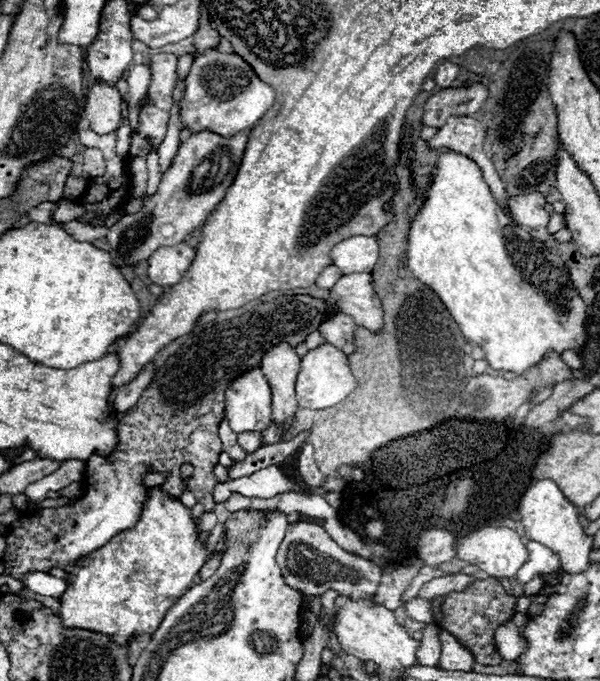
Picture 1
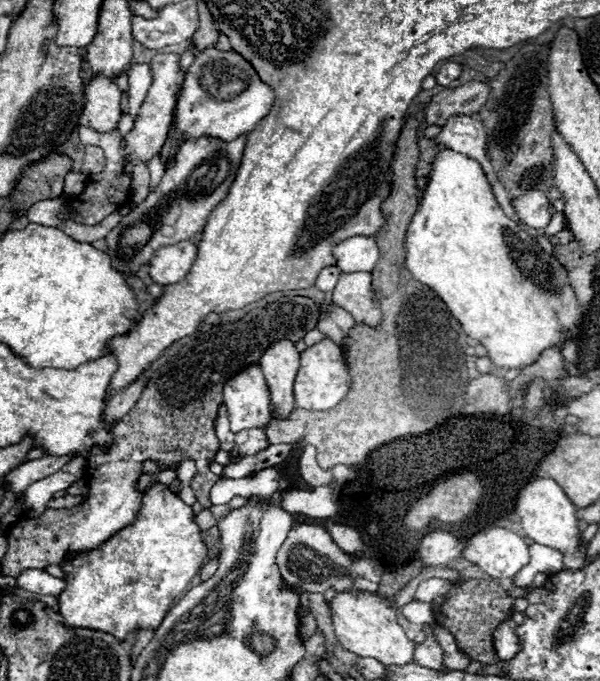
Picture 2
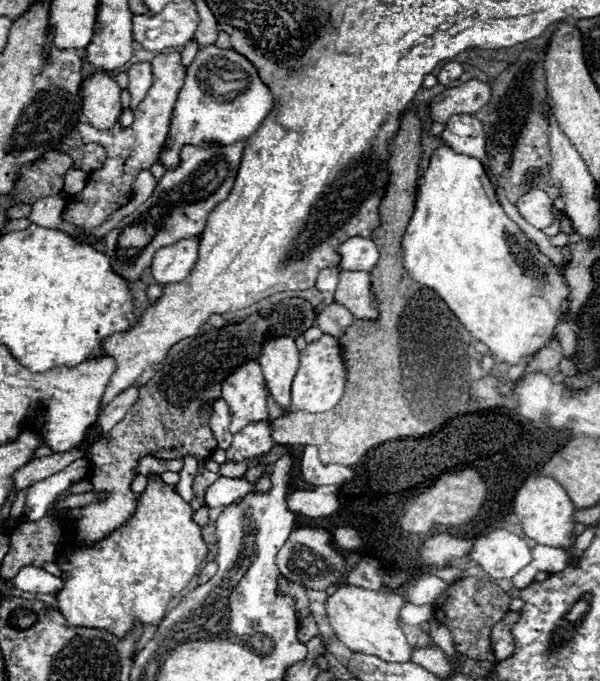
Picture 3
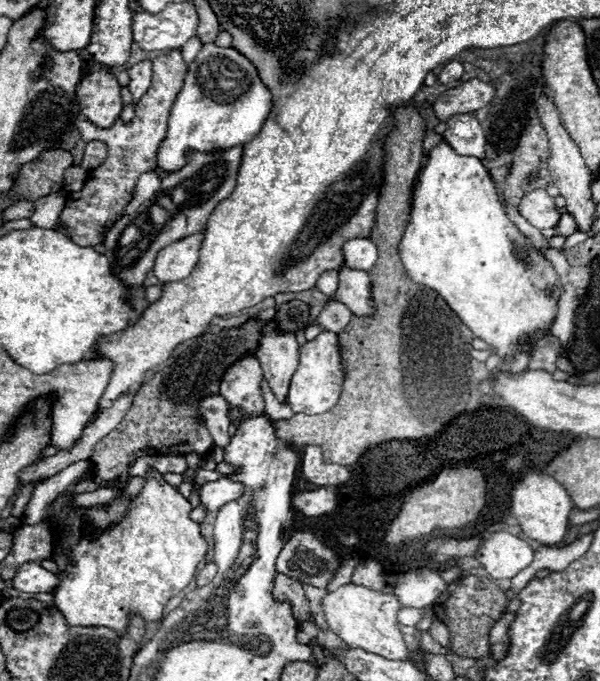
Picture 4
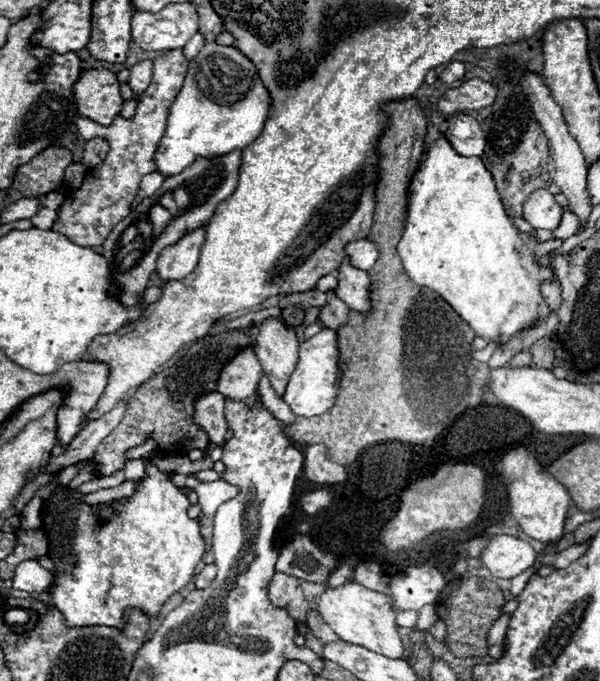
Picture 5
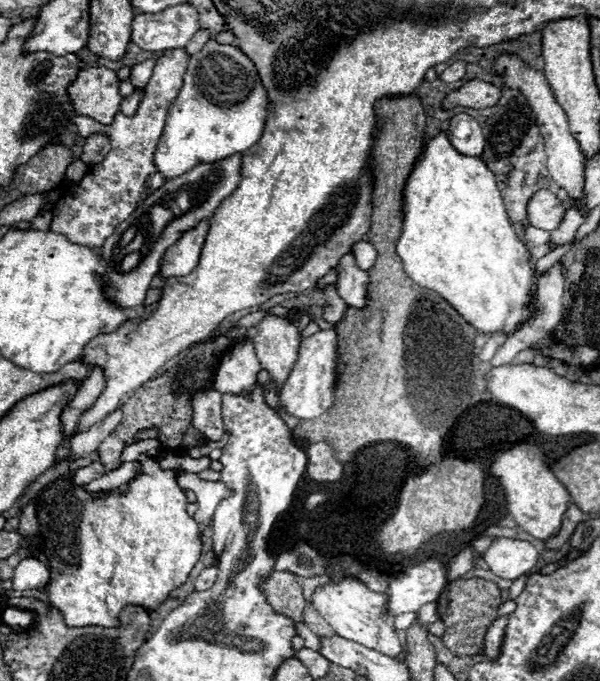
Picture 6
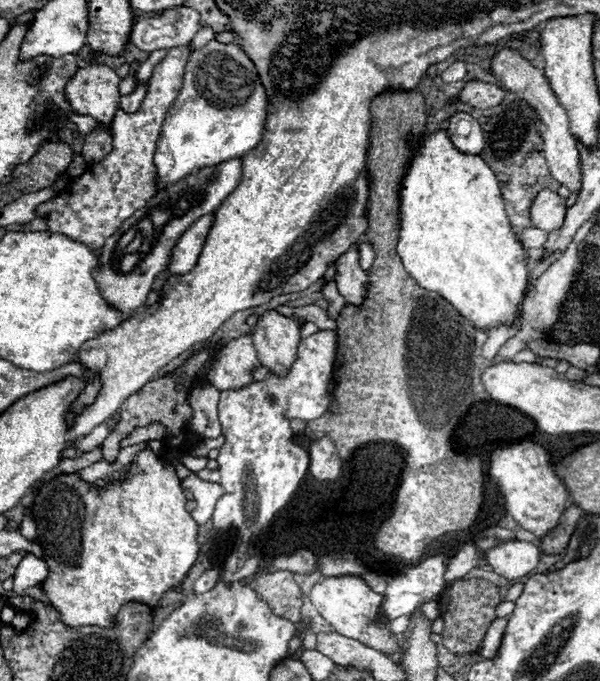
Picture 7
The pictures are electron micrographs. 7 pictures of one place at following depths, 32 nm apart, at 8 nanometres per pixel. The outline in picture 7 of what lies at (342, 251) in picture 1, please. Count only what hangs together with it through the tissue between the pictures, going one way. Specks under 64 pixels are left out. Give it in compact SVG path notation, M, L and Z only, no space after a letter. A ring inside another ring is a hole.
M362 242L360 244L360 266L362 266L362 270L368 270L372 266L372 262L374 262L374 250L370 244Z

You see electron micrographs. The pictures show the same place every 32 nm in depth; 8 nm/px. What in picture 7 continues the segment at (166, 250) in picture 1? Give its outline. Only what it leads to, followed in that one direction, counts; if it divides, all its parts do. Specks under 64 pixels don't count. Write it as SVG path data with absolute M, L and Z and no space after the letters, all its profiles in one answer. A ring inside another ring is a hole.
M214 212L206 214L206 216L200 216L192 226L188 226L184 230L184 234L178 240L178 246L174 248L172 260L170 260L170 272L168 272L170 276L186 274L196 266L198 256L204 248L206 236L212 228L212 222L214 222Z

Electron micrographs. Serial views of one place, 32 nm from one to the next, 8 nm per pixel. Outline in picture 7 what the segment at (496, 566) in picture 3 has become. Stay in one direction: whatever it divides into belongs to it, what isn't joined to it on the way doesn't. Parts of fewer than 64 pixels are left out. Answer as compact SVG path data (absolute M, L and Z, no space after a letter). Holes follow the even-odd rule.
M504 540L498 548L486 552L486 562L506 580L520 580L534 574L540 562L538 546L522 540Z

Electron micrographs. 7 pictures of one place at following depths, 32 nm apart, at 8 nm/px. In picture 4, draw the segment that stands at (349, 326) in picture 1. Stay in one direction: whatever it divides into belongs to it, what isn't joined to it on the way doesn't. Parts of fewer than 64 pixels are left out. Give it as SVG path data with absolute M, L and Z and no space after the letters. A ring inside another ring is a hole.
M332 298L332 300L322 308L322 312L320 312L320 316L318 316L316 322L320 324L322 330L330 330L330 332L338 334L338 332L342 332L342 328L350 322L350 318L352 318L352 312L350 312L342 302L338 302L336 298Z

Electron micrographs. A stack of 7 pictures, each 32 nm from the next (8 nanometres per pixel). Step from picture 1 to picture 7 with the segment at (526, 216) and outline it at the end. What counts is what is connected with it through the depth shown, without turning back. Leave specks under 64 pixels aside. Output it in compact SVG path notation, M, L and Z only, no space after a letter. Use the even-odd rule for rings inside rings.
M542 190L530 208L530 218L536 228L550 232L550 230L558 230L564 224L566 210L568 206L564 198L560 198L552 190Z

